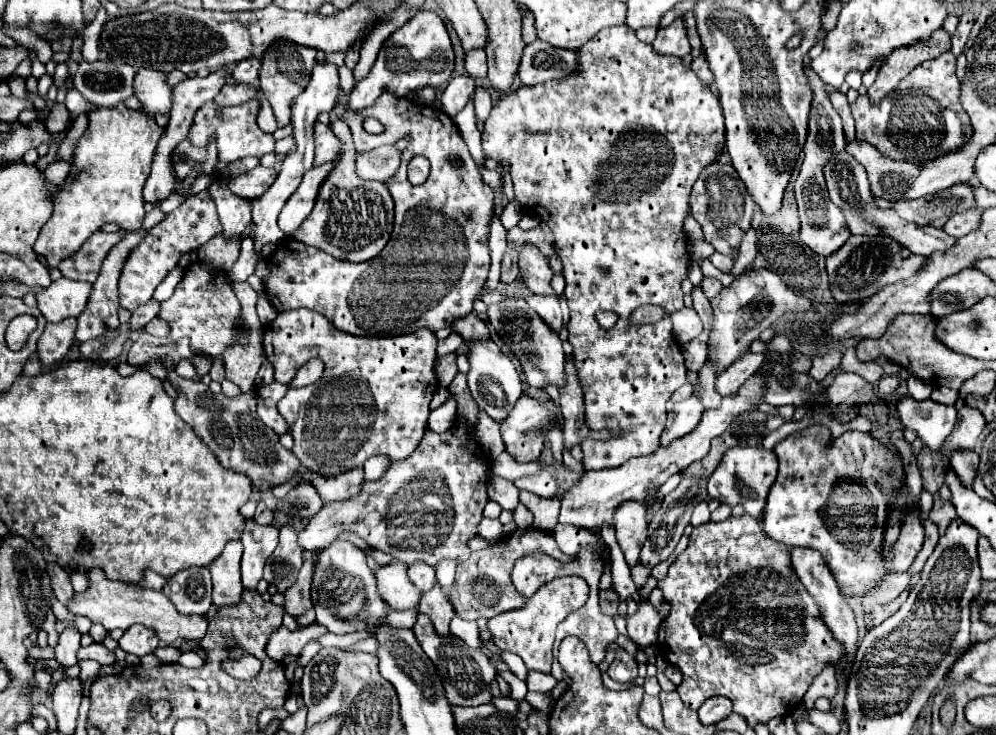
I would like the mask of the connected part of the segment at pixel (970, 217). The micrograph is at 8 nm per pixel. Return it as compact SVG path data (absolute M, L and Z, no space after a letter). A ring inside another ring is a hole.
M970 209L970 211L966 211L966 213L960 213L958 217L952 217L952 219L948 219L946 223L944 223L944 231L950 235L950 237L962 237L962 235L966 235L966 233L970 233L970 231L974 231L976 227L978 227L978 223L980 223L980 211L976 209Z

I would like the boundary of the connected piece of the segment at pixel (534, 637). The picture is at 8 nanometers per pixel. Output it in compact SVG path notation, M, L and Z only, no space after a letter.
M558 577L546 585L542 585L534 597L522 609L506 611L498 617L488 621L488 633L494 645L502 651L510 651L522 657L528 669L550 673L552 667L552 645L554 645L554 631L558 621L566 619L572 609L578 609L588 599L588 583L582 577Z

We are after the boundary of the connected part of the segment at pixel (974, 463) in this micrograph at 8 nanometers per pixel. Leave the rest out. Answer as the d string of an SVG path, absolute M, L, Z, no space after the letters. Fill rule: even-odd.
M954 449L950 455L950 465L952 469L958 473L958 477L962 479L964 485L970 485L972 479L976 477L976 469L978 469L978 453L970 451L962 451L962 449Z

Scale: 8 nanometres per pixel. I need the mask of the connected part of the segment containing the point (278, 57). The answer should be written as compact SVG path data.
M274 43L266 55L262 57L262 69L260 69L260 89L264 99L270 101L272 109L274 109L274 117L278 127L286 127L290 125L290 107L294 103L294 99L306 89L306 85L310 83L310 75L312 75L312 67L316 63L316 51L310 47L300 47L294 43Z

